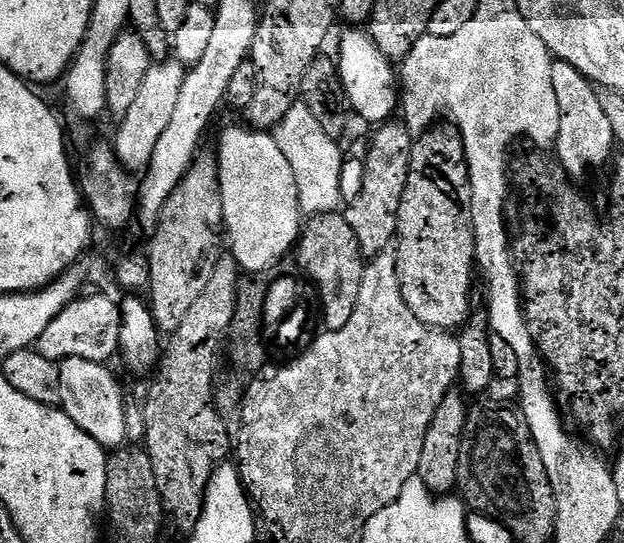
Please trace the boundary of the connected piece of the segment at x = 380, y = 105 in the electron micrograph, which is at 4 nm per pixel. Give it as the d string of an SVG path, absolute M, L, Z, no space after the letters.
M349 29L341 39L339 70L341 86L345 88L348 106L365 123L380 125L394 118L399 107L399 75L394 64L386 58L369 36L368 30Z

